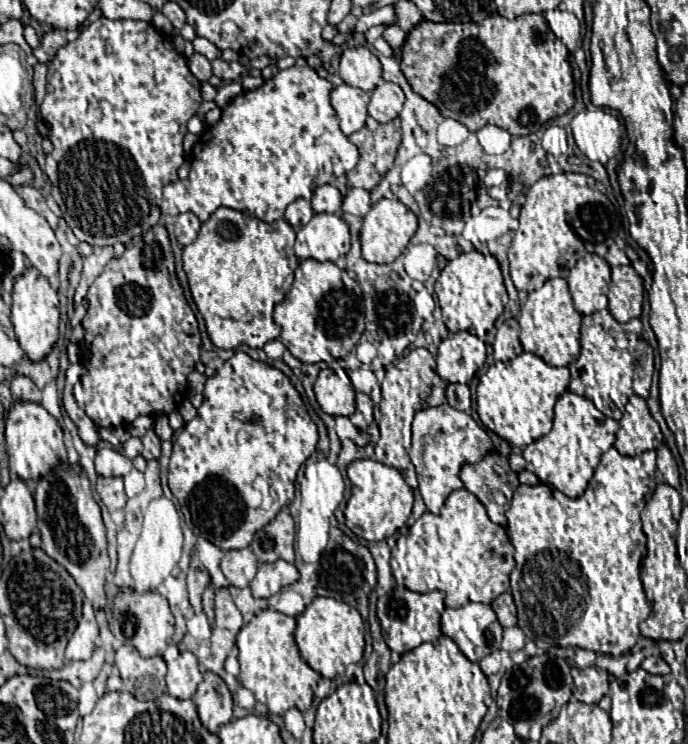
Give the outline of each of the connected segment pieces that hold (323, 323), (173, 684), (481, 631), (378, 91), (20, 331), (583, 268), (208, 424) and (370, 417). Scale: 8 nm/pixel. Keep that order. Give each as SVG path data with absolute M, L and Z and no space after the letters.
M301 260L291 292L275 306L273 320L281 326L281 342L303 364L345 358L359 342L363 326L363 294L359 284L333 262Z
M181 652L177 660L167 664L167 692L173 698L187 700L195 694L199 682L203 680L197 658L191 652Z
M469 602L461 608L443 610L441 632L447 634L471 662L479 662L501 648L503 628L489 604Z
M383 82L371 92L369 114L381 124L391 122L393 118L399 116L403 102L405 102L403 90L393 82Z
M29 268L29 272L23 278L15 280L11 322L15 326L15 336L19 340L19 346L23 348L25 356L31 362L41 362L51 352L51 348L55 346L55 342L59 338L59 298L57 298L57 292L51 288L47 278L43 278L35 268Z
M585 254L571 270L569 290L577 312L593 314L608 307L607 292L611 283L611 267L597 254Z
M235 352L221 370L205 382L205 400L197 416L185 424L173 442L169 462L169 488L181 504L189 530L221 550L247 548L263 526L295 496L295 476L301 464L315 452L317 428L311 422L299 392L289 378L269 364L253 360L245 352Z
M356 393L355 400L356 410L350 420L361 431L365 431L374 422L373 402L363 393Z

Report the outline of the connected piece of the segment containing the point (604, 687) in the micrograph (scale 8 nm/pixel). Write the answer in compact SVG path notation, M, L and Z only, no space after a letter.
M589 666L585 670L573 668L573 680L575 680L573 696L585 704L597 704L609 690L607 678L609 678L607 672L597 666Z

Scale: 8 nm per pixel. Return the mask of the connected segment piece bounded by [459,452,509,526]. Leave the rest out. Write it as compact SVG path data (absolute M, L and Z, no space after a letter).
M491 452L477 464L465 464L459 476L465 488L483 502L491 522L505 526L507 524L505 512L509 508L509 500L501 492L501 480L493 468L497 462L499 462L499 454Z

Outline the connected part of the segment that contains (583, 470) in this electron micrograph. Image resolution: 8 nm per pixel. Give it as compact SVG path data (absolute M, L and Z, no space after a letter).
M567 390L557 398L551 432L523 450L527 470L533 472L543 484L561 490L569 498L579 498L593 478L601 454L613 446L617 430L619 424L601 414L591 400Z

